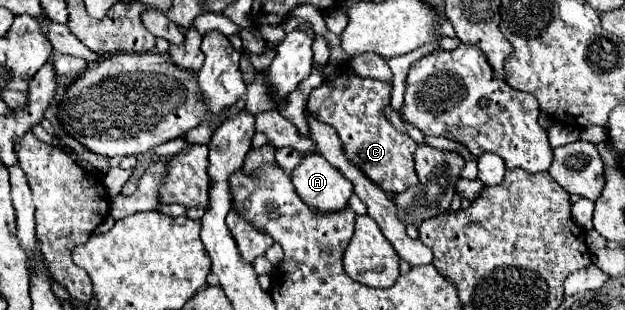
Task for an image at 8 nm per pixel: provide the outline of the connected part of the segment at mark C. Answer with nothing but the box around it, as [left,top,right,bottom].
[306,67,418,193]

